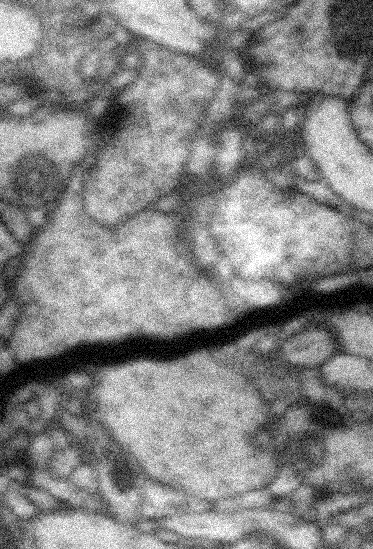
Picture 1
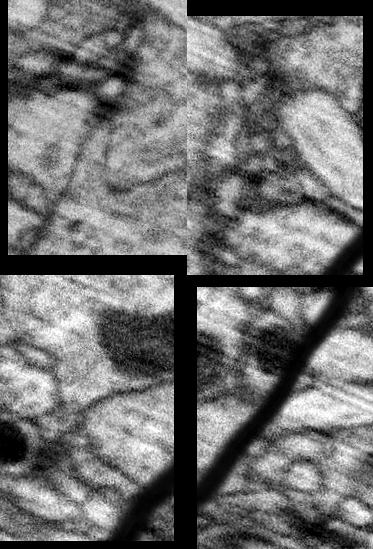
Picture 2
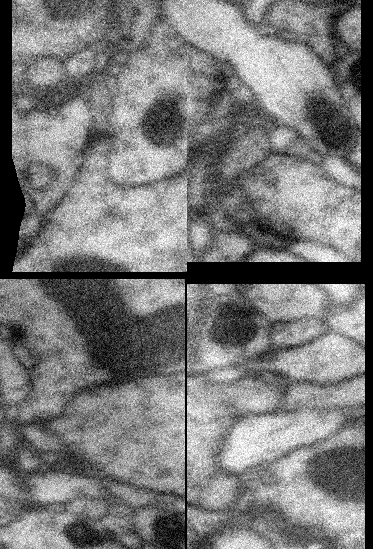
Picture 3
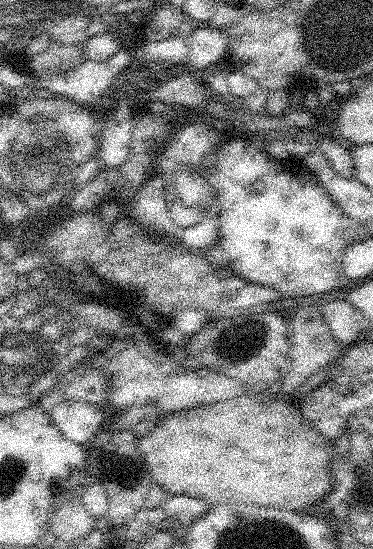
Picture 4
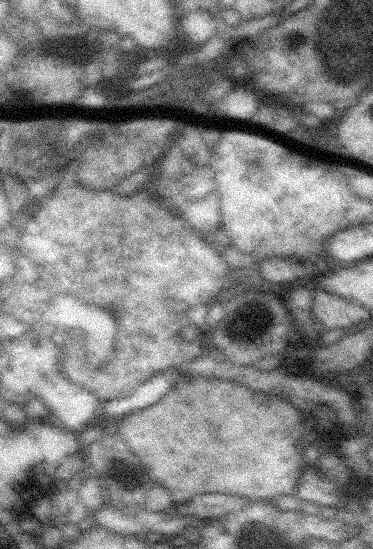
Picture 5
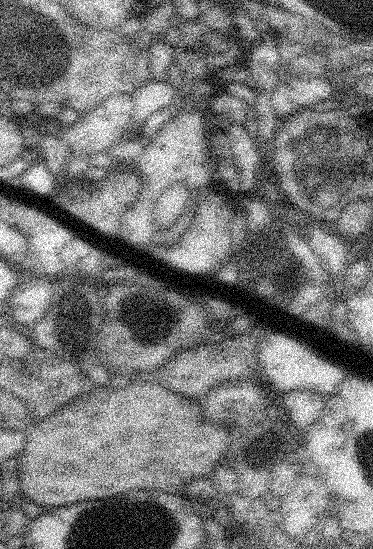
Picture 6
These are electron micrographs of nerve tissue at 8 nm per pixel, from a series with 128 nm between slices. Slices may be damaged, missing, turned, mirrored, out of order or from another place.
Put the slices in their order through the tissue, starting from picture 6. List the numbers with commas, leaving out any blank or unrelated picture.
6, 4, 5, 1, 2, 3

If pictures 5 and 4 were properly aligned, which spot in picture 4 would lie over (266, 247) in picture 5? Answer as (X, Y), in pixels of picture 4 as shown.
(264, 260)

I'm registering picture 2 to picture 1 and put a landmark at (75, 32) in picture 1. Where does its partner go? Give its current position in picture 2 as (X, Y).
(86, 9)

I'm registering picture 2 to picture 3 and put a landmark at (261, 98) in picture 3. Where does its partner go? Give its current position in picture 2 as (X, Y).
(283, 141)

